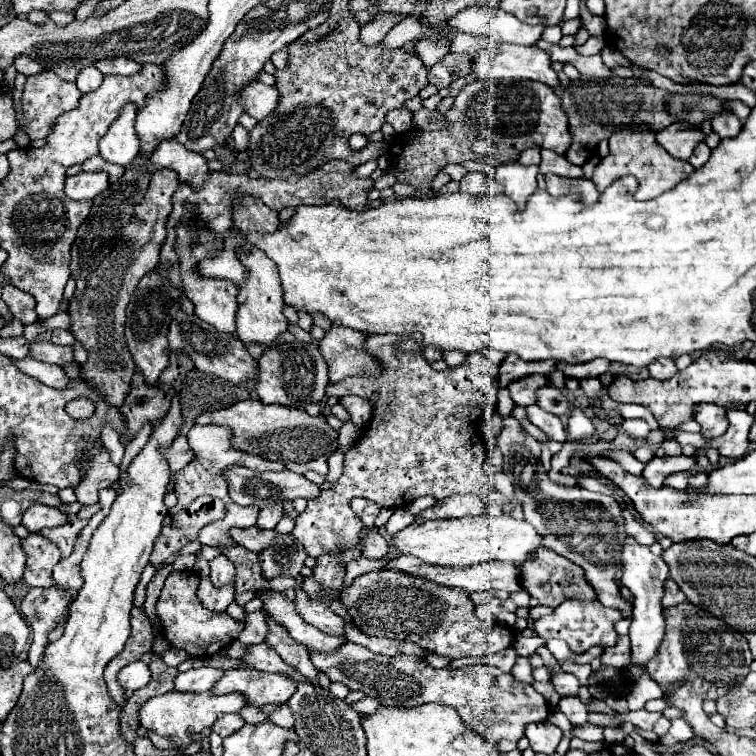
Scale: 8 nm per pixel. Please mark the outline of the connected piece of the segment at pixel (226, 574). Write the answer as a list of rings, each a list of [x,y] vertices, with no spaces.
[[[216,556],[214,560],[210,560],[210,580],[214,582],[214,586],[224,586],[224,584],[232,584],[234,582],[234,564],[226,558],[226,556]]]

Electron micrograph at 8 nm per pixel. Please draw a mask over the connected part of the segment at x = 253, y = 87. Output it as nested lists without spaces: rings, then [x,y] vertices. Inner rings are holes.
[[[254,80],[246,84],[246,92],[242,92],[242,98],[238,102],[242,102],[246,114],[254,116],[256,120],[264,120],[266,114],[270,114],[278,104],[278,90]]]

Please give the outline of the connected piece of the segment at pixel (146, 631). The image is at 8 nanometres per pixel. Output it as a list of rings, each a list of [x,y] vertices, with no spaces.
[[[144,606],[140,608],[132,608],[132,614],[130,614],[130,622],[132,622],[132,634],[124,646],[124,650],[112,658],[106,666],[106,672],[104,672],[104,678],[106,678],[106,684],[108,684],[108,692],[112,696],[112,700],[122,708],[126,698],[124,698],[124,690],[122,686],[118,686],[118,672],[128,666],[130,662],[136,662],[140,660],[142,654],[150,652],[152,650],[152,642],[154,642],[154,634],[152,634],[152,624],[144,612]]]

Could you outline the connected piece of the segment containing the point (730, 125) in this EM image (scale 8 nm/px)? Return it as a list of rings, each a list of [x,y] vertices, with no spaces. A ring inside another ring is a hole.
[[[722,112],[722,114],[716,114],[712,120],[712,130],[716,134],[720,134],[720,138],[732,138],[740,132],[742,128],[742,122],[732,114],[732,112]]]

